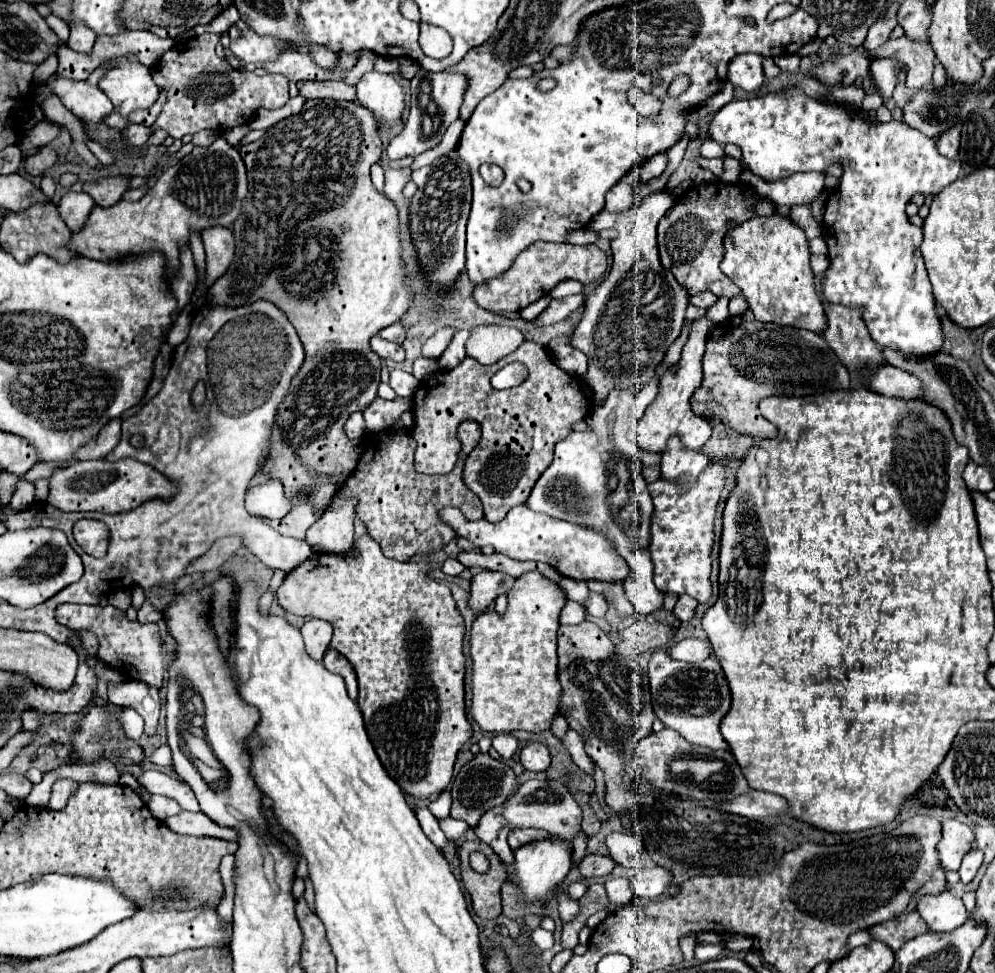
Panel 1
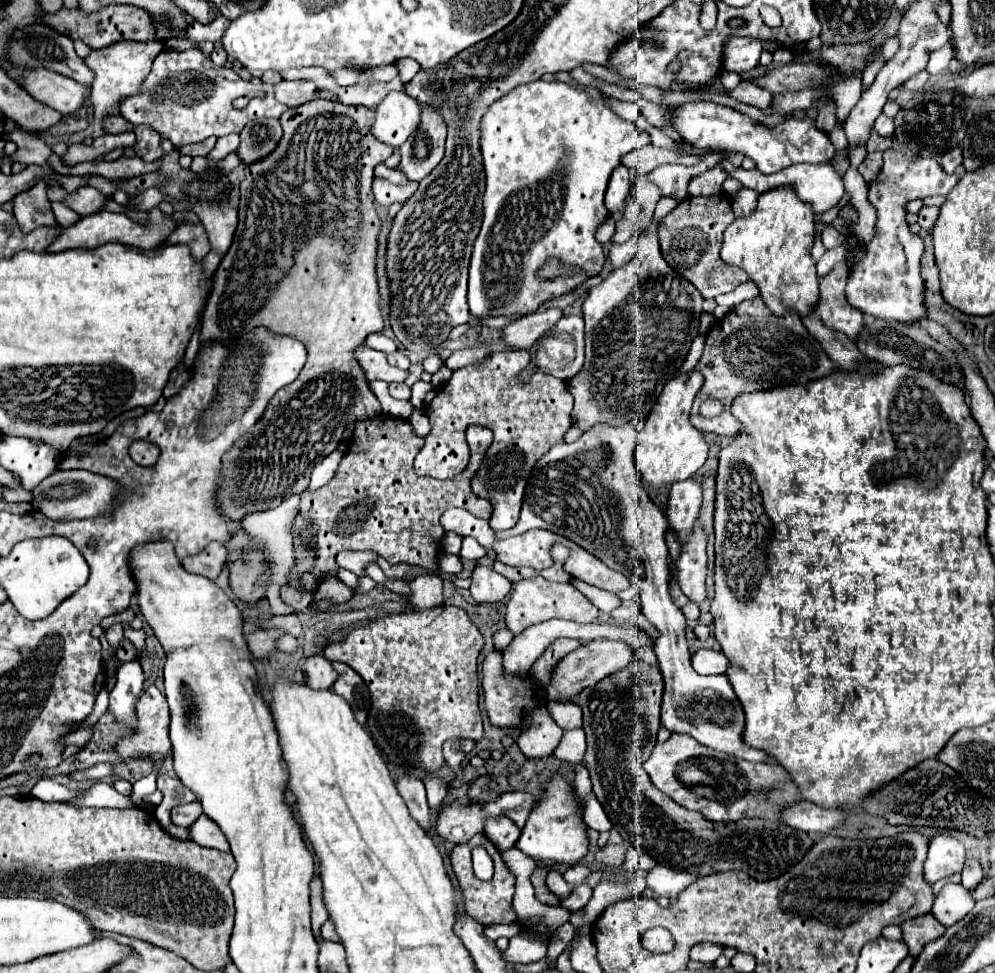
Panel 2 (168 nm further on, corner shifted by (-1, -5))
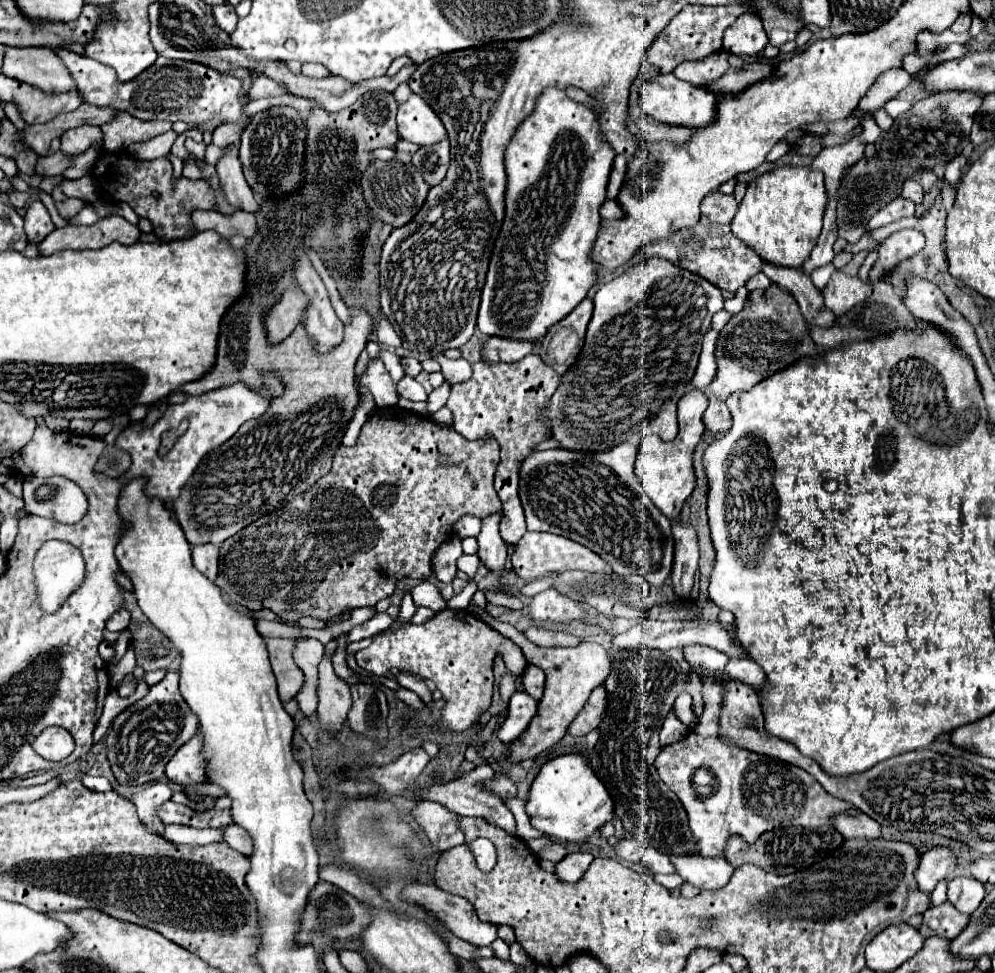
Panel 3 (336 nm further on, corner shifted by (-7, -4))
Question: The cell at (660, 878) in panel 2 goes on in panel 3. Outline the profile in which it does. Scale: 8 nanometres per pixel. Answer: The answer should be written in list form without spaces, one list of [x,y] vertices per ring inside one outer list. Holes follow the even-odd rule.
[[[682,856],[672,858],[674,874],[678,874],[684,884],[692,884],[700,890],[716,890],[722,888],[732,872],[734,866],[728,864],[722,856],[704,858],[704,856]]]

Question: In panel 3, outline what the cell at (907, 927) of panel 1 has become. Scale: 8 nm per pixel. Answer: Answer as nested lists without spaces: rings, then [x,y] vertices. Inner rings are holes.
[[[944,902],[940,906],[928,908],[928,912],[922,918],[922,924],[918,926],[918,932],[924,938],[942,936],[942,938],[952,940],[962,932],[964,924],[968,924],[968,916],[964,916],[962,912],[956,912],[952,904]]]

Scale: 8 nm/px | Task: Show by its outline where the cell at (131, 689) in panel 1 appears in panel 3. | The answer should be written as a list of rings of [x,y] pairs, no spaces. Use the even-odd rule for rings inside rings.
[[[168,672],[162,682],[114,718],[108,734],[108,760],[116,780],[124,786],[140,786],[164,778],[166,762],[176,750],[196,734],[196,716],[188,712],[178,692],[178,672]]]

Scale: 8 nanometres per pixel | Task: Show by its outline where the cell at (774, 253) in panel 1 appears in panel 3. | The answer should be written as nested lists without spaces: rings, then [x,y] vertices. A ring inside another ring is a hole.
[[[778,168],[750,182],[740,210],[732,220],[732,232],[754,250],[760,260],[802,270],[822,230],[822,214],[826,206],[826,190],[822,172],[810,168]]]

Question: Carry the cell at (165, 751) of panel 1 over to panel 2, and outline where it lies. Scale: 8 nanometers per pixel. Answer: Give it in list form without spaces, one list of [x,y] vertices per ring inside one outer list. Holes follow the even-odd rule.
[[[98,763],[86,771],[78,771],[78,773],[72,773],[70,777],[76,779],[76,781],[86,781],[86,779],[92,779],[92,781],[98,781],[102,777],[110,777],[112,775],[112,767],[108,763]]]

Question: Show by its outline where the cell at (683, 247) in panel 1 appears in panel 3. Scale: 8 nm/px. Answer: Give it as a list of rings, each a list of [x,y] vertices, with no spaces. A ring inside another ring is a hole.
[[[710,192],[702,200],[700,210],[702,218],[694,228],[680,228],[672,236],[662,238],[660,242],[658,240],[650,242],[642,250],[642,254],[646,258],[662,256],[672,264],[702,276],[720,290],[736,292],[740,286],[746,284],[748,278],[762,272],[762,260],[756,256],[756,252],[748,252],[748,248],[744,248],[744,244],[740,244],[740,240],[736,240],[736,236],[730,232],[730,222],[738,212],[738,204],[734,196],[726,196],[722,192]]]

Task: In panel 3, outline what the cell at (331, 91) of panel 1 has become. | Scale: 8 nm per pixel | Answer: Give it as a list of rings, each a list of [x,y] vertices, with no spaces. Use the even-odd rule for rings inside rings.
[[[262,76],[262,78],[254,78],[254,84],[250,88],[250,96],[252,98],[266,98],[266,96],[280,96],[284,94],[286,88],[280,82],[272,82],[270,78]]]

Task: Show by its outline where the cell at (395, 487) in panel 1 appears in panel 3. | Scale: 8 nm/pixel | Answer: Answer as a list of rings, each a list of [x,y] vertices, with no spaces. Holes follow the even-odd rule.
[[[376,408],[370,418],[366,420],[366,424],[360,430],[358,442],[354,446],[340,446],[334,462],[332,462],[332,470],[312,488],[308,488],[308,492],[304,492],[304,496],[296,496],[296,500],[288,502],[284,508],[280,508],[278,512],[270,512],[262,518],[258,518],[256,522],[248,524],[246,528],[242,528],[236,536],[228,538],[222,542],[220,546],[220,574],[216,578],[216,584],[220,586],[220,590],[238,606],[244,606],[248,610],[272,610],[280,620],[298,620],[302,616],[316,616],[322,620],[330,620],[332,616],[344,612],[344,610],[354,610],[354,608],[366,608],[366,606],[374,606],[378,600],[388,598],[394,592],[394,582],[402,576],[410,576],[414,580],[426,580],[432,574],[430,568],[430,558],[436,552],[436,548],[452,538],[452,524],[462,516],[462,514],[474,514],[480,518],[492,516],[496,512],[502,510],[500,498],[496,496],[494,490],[494,472],[498,466],[498,458],[500,456],[500,446],[498,442],[488,436],[488,438],[478,438],[478,440],[466,440],[462,438],[458,432],[452,432],[452,428],[448,426],[438,426],[436,422],[432,422],[430,418],[412,414],[408,410],[402,408]],[[438,454],[448,454],[450,458],[450,466],[442,468],[442,464],[438,462]],[[380,564],[386,570],[374,570],[374,566]]]

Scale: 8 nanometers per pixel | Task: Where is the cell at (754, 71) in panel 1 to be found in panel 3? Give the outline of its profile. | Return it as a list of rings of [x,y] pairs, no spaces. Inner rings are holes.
[[[740,16],[724,32],[724,50],[734,56],[756,56],[768,44],[760,16]]]

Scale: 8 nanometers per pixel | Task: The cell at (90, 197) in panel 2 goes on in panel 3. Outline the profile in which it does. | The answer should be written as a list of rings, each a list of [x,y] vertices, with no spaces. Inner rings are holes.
[[[58,186],[52,190],[52,198],[54,198],[54,202],[56,202],[56,206],[58,206],[58,212],[60,212],[60,216],[62,216],[64,220],[76,216],[84,206],[88,206],[84,200],[64,196],[64,192],[62,192]]]

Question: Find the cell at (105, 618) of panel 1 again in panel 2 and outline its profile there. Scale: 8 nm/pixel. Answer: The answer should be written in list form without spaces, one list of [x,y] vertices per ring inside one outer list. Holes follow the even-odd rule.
[[[120,623],[112,625],[112,627],[106,631],[106,637],[108,637],[108,641],[110,641],[112,649],[118,649],[118,645],[120,645],[120,639],[124,637],[124,633],[122,633],[122,625],[120,625]]]

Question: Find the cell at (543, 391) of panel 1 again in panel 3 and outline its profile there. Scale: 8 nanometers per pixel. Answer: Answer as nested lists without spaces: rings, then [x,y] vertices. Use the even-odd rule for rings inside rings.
[[[528,354],[512,364],[486,364],[484,360],[480,360],[472,364],[472,370],[474,372],[470,380],[452,386],[446,408],[450,408],[454,414],[452,428],[458,434],[466,434],[466,438],[470,440],[492,434],[498,440],[500,464],[494,476],[494,488],[502,500],[500,536],[504,538],[504,542],[516,544],[516,540],[520,540],[520,536],[524,536],[526,532],[524,510],[518,498],[520,466],[526,456],[534,452],[534,446],[544,442],[552,434],[550,420],[544,416],[544,408],[556,392],[560,376],[536,354]]]

